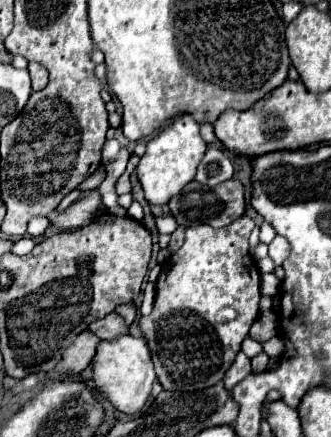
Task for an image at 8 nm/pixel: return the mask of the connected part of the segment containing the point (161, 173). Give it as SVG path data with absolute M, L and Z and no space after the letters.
M183 115L165 127L147 143L147 151L137 165L137 177L145 191L145 199L151 205L167 205L171 197L181 193L181 189L195 179L197 165L201 163L207 151L207 143L199 135L199 123L191 115Z

